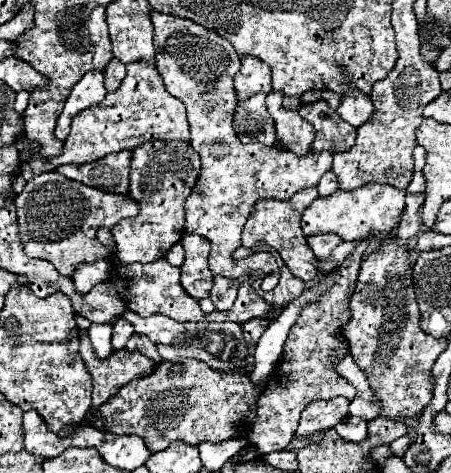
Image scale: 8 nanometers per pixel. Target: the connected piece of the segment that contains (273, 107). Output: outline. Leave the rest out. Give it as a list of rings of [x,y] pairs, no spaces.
[[[279,92],[267,94],[267,110],[275,120],[277,126],[277,138],[283,140],[291,152],[297,156],[311,154],[311,144],[315,140],[315,128],[299,116],[295,110],[285,110],[281,106],[283,96]]]

